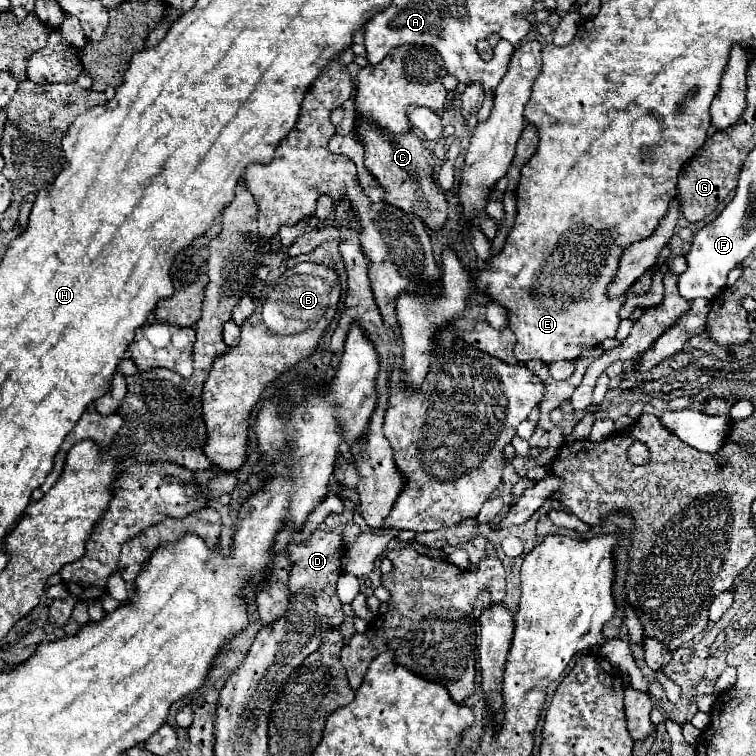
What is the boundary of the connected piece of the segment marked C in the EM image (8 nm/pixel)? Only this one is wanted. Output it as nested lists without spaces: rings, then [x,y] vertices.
[[[356,118],[356,126],[366,150],[364,164],[372,172],[378,184],[384,188],[384,202],[418,214],[426,222],[426,226],[432,230],[442,228],[448,212],[446,196],[440,194],[440,198],[420,198],[420,196],[430,196],[438,192],[438,186],[434,182],[434,156],[428,148],[424,148],[422,140],[412,132],[394,136],[382,130],[376,130],[374,126],[362,122],[360,118]]]

